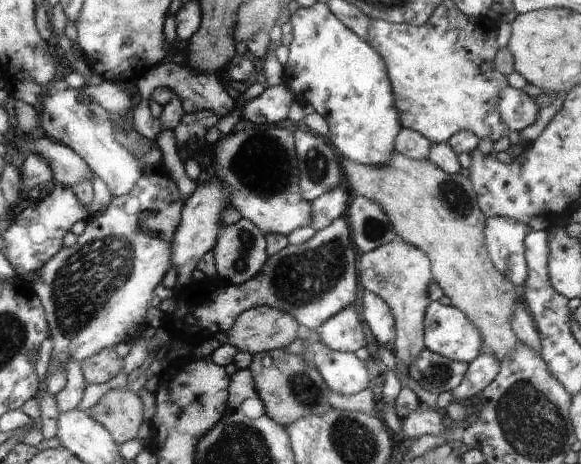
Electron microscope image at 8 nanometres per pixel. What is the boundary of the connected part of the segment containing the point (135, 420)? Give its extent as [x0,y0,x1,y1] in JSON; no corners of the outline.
[87,388,143,444]

